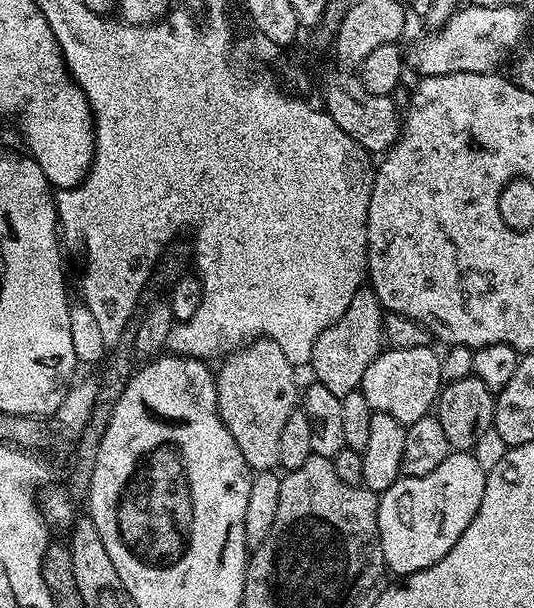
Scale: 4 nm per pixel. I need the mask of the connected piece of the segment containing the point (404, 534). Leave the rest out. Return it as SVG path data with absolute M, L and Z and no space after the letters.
M457 451L445 457L433 473L425 473L421 477L408 475L399 478L389 490L382 492L379 498L379 533L381 549L384 551L386 570L395 577L412 575L421 569L429 569L457 541L461 541L461 533L469 529L469 521L477 517L477 509L481 509L481 497L485 497L485 485L487 484L487 472L477 465L474 454L466 451Z

